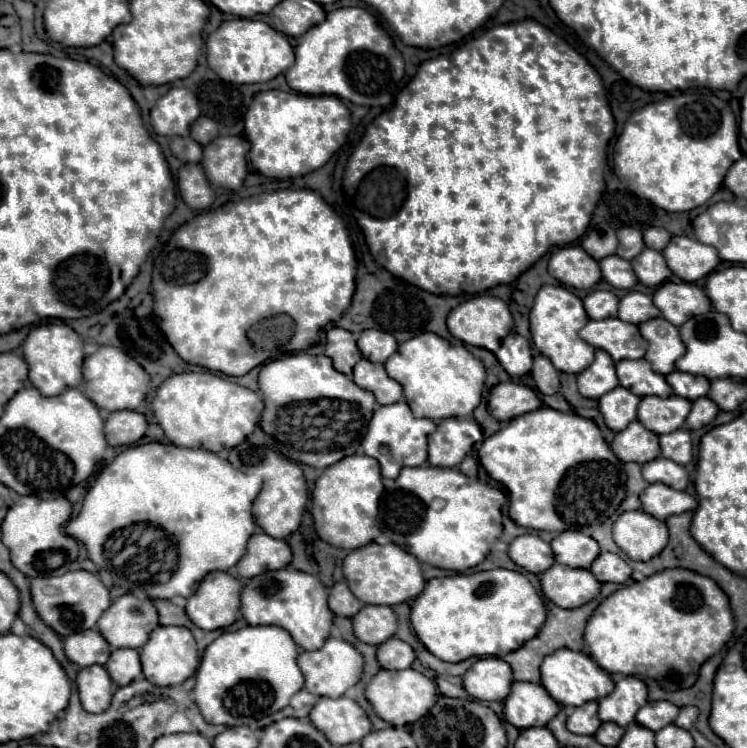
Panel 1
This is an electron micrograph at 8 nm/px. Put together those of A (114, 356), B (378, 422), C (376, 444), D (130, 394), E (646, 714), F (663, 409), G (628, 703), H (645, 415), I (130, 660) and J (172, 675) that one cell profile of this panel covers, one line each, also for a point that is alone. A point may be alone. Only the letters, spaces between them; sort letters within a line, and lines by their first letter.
A D
B C
E
F H
G
I
J

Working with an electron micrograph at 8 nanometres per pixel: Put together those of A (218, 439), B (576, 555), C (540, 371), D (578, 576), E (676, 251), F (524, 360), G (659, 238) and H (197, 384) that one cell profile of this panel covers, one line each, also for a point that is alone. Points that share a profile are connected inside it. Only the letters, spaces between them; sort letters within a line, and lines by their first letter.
A H
B
C
D
E
F
G

